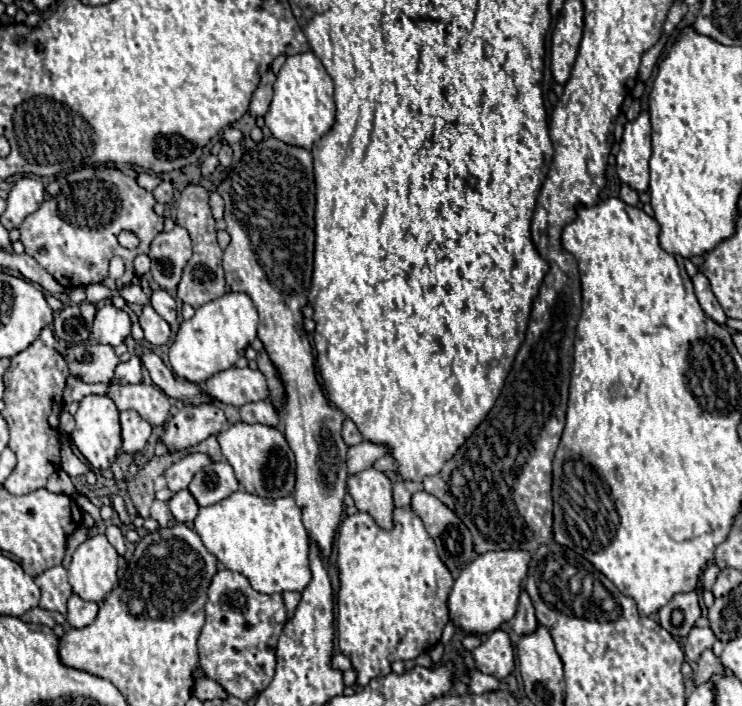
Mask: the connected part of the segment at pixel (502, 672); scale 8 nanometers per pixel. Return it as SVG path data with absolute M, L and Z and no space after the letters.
M494 630L488 638L472 650L476 668L484 674L504 680L514 670L514 648L504 630Z

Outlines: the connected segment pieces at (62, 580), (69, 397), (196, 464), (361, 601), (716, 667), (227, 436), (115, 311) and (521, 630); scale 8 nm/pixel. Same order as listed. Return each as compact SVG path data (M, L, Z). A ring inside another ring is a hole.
M50 568L36 576L36 584L42 590L40 606L46 610L58 610L66 614L66 600L72 596L68 574L64 568Z
M70 376L66 380L66 387L64 390L64 402L80 402L84 396L91 394L105 395L107 394L108 384L86 384L82 382L78 376Z
M188 454L184 456L182 460L178 460L176 464L172 464L166 472L164 472L164 478L168 482L168 488L172 492L178 492L182 488L186 488L192 480L192 476L204 468L204 464L210 464L212 460L206 456L206 454Z
M398 508L394 514L394 528L390 532L378 528L368 514L358 512L344 518L338 536L338 646L340 652L350 658L352 668L358 674L356 684L366 686L372 678L390 674L392 662L414 660L440 640L448 622L448 594L454 580L450 570L438 558L434 540L428 536L424 524L412 514L412 510Z
M706 650L698 662L698 672L694 676L694 682L696 682L696 686L700 686L706 680L710 680L714 674L722 674L722 672L724 672L724 666L720 664L718 656L714 656L712 650Z
M240 420L218 434L218 444L246 492L264 498L280 498L292 494L294 478L296 478L294 476L296 462L280 428L266 424L246 424ZM270 454L272 454L272 462L270 462Z
M110 302L98 308L92 328L92 336L98 344L118 346L124 342L128 334L130 334L130 316L124 310L116 308Z
M522 592L520 602L518 602L518 612L512 620L512 630L516 636L528 636L538 628L538 620L534 616L534 606L530 602L530 596Z

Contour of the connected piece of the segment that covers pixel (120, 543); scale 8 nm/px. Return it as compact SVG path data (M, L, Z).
M110 524L110 526L106 528L106 536L108 536L110 544L116 548L116 552L118 552L120 556L124 556L126 546L124 546L124 536L122 536L120 528L118 528L118 526L114 526L114 524Z

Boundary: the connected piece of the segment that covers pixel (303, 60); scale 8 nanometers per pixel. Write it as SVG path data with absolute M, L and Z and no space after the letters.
M312 50L288 56L274 82L274 98L270 102L270 110L264 116L266 126L278 140L310 150L312 144L320 140L320 136L324 136L334 124L336 108L332 94L332 78Z

